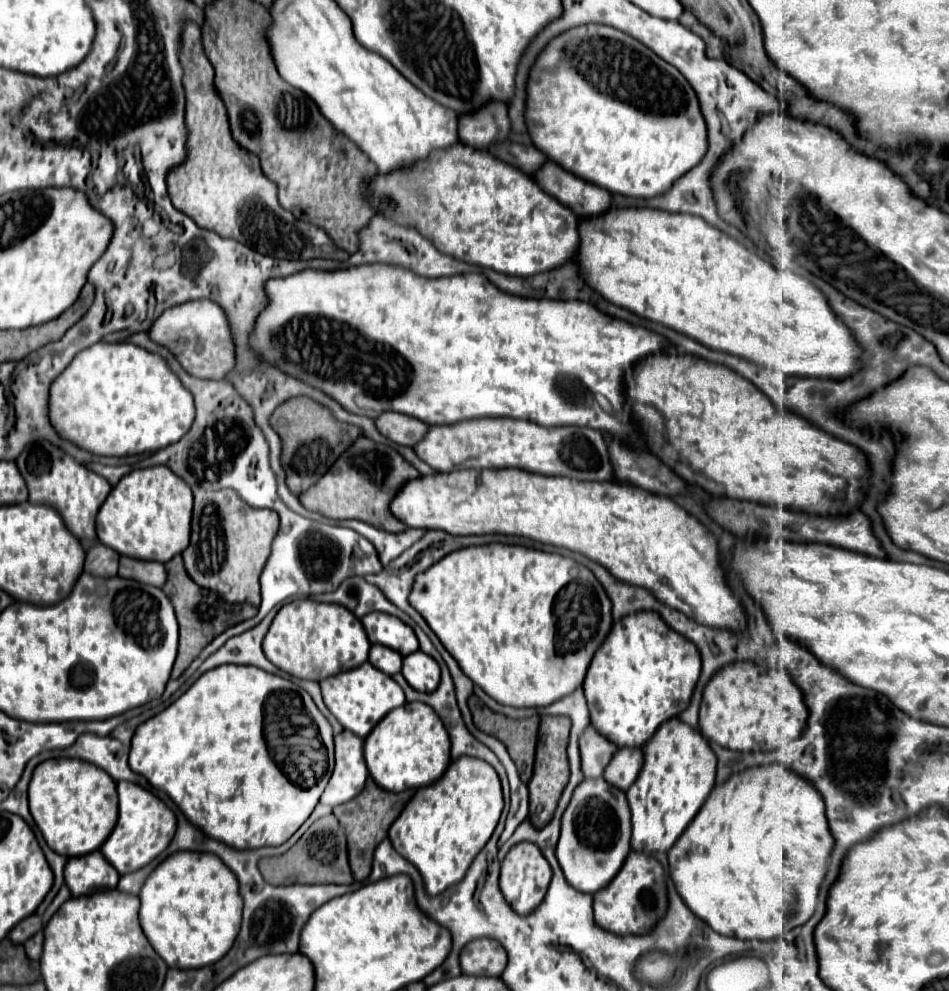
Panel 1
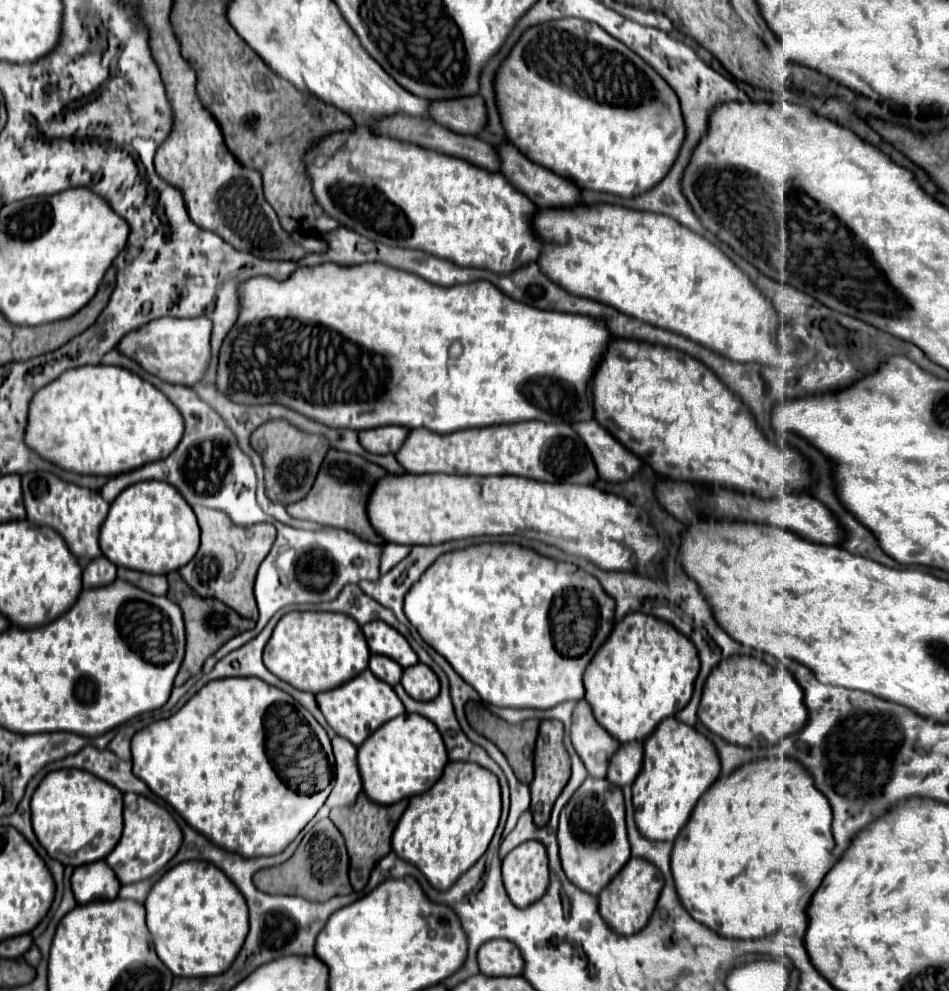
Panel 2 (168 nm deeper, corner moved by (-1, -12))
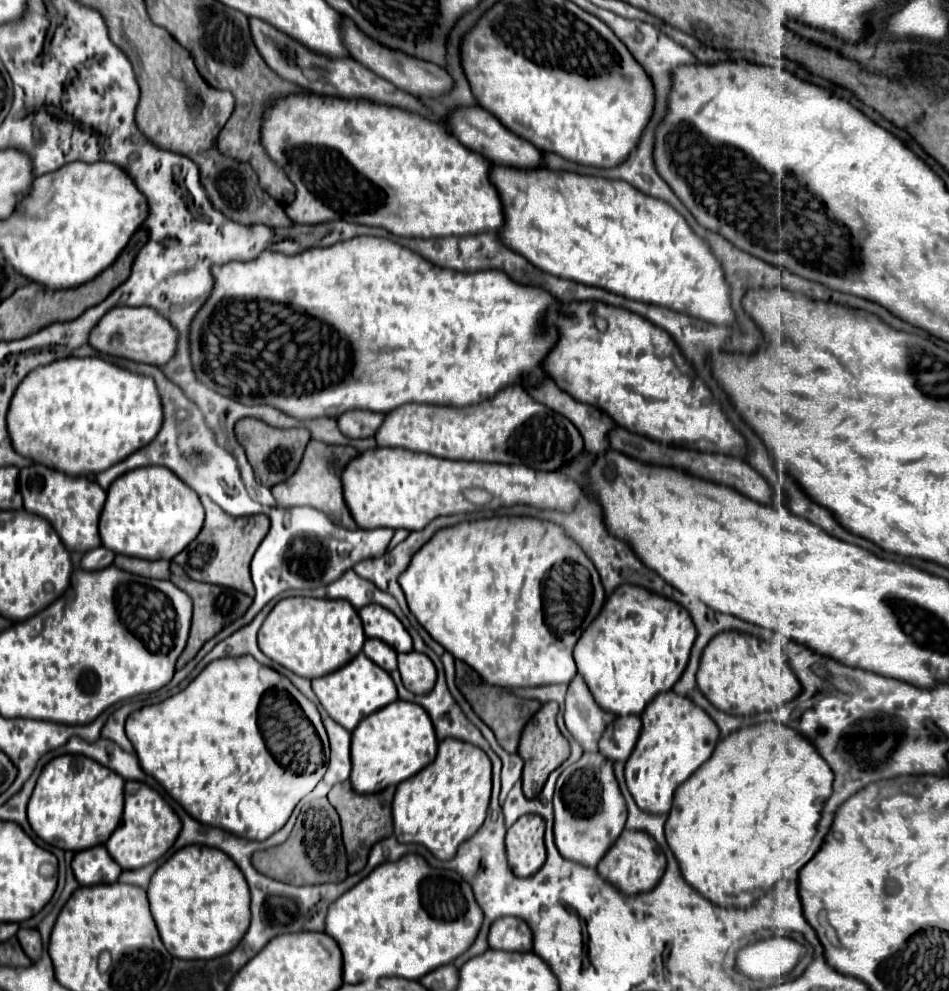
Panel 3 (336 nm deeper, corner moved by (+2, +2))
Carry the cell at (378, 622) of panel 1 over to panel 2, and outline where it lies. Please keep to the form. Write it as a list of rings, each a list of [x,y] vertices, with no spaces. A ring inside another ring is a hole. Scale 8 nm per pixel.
[[[373,620],[363,626],[363,634],[367,638],[371,654],[381,654],[381,656],[393,658],[403,668],[419,662],[417,654],[409,646],[409,642],[393,626],[389,626],[381,620]]]

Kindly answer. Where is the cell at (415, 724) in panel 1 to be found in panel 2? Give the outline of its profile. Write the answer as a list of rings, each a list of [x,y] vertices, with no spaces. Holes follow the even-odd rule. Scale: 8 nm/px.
[[[401,714],[399,718],[375,730],[375,734],[371,734],[371,738],[359,746],[357,762],[367,798],[389,806],[429,790],[441,778],[449,758],[443,738],[439,738],[439,730],[435,730],[431,720],[423,718],[421,714]]]

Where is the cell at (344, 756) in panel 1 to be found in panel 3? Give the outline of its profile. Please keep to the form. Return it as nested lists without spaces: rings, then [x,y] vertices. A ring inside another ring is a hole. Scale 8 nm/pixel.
[[[330,722],[330,726],[336,726],[336,734],[332,738],[332,732],[328,732],[330,738],[330,764],[328,772],[324,776],[324,782],[328,786],[346,782],[350,778],[352,762],[350,762],[350,732],[342,728],[338,722]]]

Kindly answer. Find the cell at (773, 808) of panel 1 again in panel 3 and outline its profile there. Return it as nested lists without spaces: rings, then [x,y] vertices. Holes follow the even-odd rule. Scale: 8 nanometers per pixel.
[[[766,722],[766,724],[748,726],[748,728],[740,728],[740,730],[732,732],[728,738],[724,738],[722,742],[716,744],[716,750],[710,756],[710,760],[704,762],[704,766],[700,766],[684,784],[680,784],[680,788],[674,794],[674,806],[672,806],[670,816],[666,820],[666,840],[670,840],[670,850],[674,852],[678,864],[680,864],[680,872],[682,872],[684,880],[696,892],[700,892],[700,896],[704,896],[706,900],[710,900],[716,906],[744,908],[746,910],[752,904],[756,904],[756,900],[760,896],[768,894],[774,888],[774,884],[784,878],[784,870],[794,868],[794,866],[796,866],[796,870],[802,868],[818,852],[818,848],[814,848],[812,842],[814,842],[814,836],[818,832],[818,822],[820,822],[822,808],[824,808],[826,800],[832,796],[832,780],[834,780],[832,770],[820,758],[814,744],[808,738],[804,738],[802,734],[794,732],[792,728],[786,728],[786,726],[776,724],[776,722]]]

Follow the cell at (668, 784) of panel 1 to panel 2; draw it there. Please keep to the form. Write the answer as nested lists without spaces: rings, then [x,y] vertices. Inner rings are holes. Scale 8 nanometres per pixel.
[[[675,716],[659,722],[657,730],[643,744],[643,768],[633,782],[635,822],[645,838],[673,842],[689,820],[699,796],[719,778],[719,756],[715,746],[701,732],[683,724]]]

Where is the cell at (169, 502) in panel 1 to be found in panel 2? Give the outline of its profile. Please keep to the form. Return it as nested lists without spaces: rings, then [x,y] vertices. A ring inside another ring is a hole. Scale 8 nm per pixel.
[[[145,480],[125,488],[101,526],[101,552],[115,566],[147,572],[169,574],[183,568],[199,548],[199,526],[195,512],[175,486],[161,480]]]

